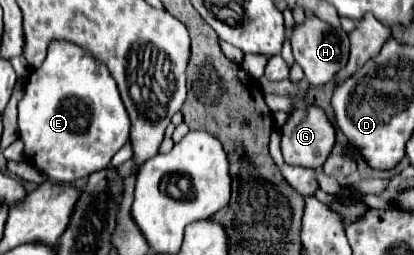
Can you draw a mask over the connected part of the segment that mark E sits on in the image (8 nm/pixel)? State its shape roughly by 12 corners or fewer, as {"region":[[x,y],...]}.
{"region":[[51,41],[19,101],[25,159],[55,183],[129,141],[107,67]]}

